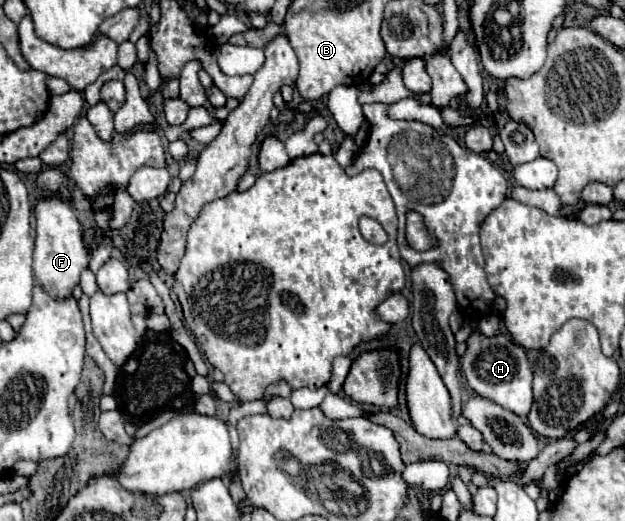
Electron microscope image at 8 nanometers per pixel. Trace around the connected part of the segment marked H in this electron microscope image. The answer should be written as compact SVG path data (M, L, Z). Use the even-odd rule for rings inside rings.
M474 331L466 343L468 343L468 349L466 349L466 355L460 359L460 365L468 385L480 397L490 399L524 419L533 403L533 371L526 359L524 347L516 345L506 333L496 337L484 337L478 331Z

